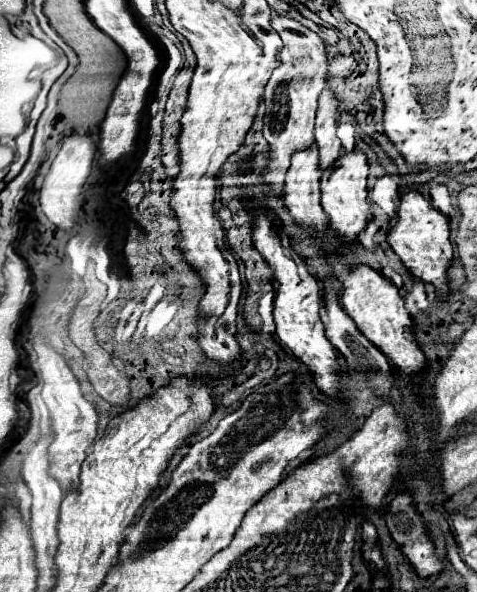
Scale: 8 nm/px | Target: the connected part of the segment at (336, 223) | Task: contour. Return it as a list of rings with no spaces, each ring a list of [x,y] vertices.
[[[357,147],[347,153],[341,149],[335,167],[327,167],[327,171],[323,171],[321,175],[321,205],[329,215],[331,225],[337,229],[337,235],[345,237],[345,241],[357,239],[371,217],[371,205],[367,203],[367,175],[367,157]]]

